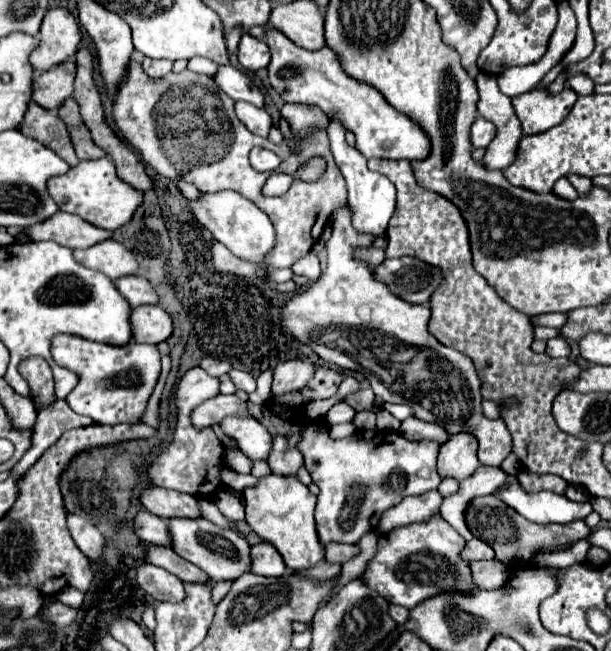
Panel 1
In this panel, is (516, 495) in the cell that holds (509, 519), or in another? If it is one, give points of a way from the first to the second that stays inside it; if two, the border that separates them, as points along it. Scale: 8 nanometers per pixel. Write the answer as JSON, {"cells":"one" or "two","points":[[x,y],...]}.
{"cells":"two","points":[[496,494],[502,502],[505,502],[516,512],[519,512],[526,520],[536,524],[569,524],[574,520],[584,519]]}

